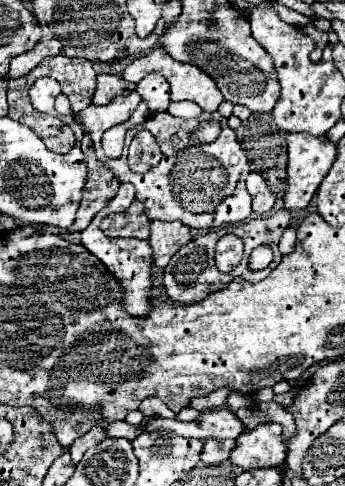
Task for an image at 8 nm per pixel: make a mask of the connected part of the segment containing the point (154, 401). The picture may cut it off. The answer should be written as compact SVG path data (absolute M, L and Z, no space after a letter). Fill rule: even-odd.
M152 396L152 398L146 398L142 404L140 404L140 412L144 414L144 418L150 418L150 416L160 416L160 418L176 418L176 414L158 398L158 396Z

